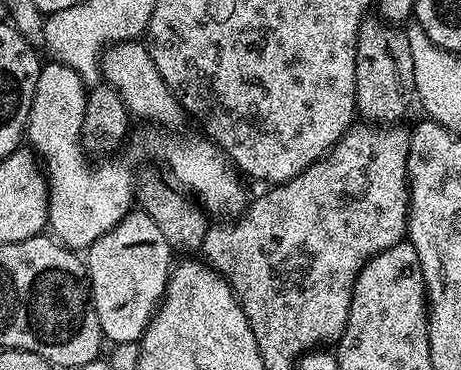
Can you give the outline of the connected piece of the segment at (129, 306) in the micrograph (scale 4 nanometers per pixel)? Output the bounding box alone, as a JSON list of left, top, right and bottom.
[84,211,175,345]

